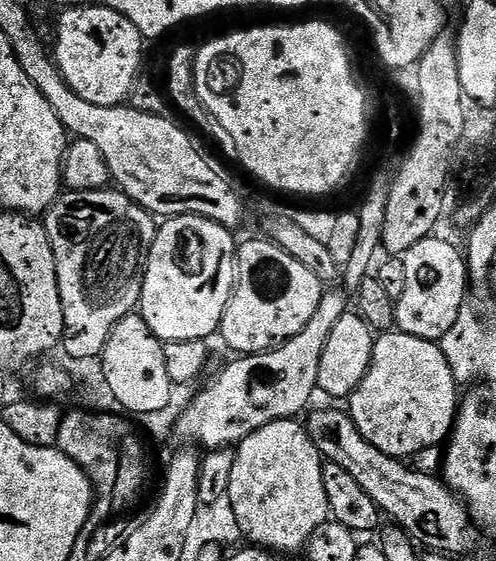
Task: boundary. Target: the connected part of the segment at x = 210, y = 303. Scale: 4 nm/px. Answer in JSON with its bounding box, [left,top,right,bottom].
[138,216,237,342]

